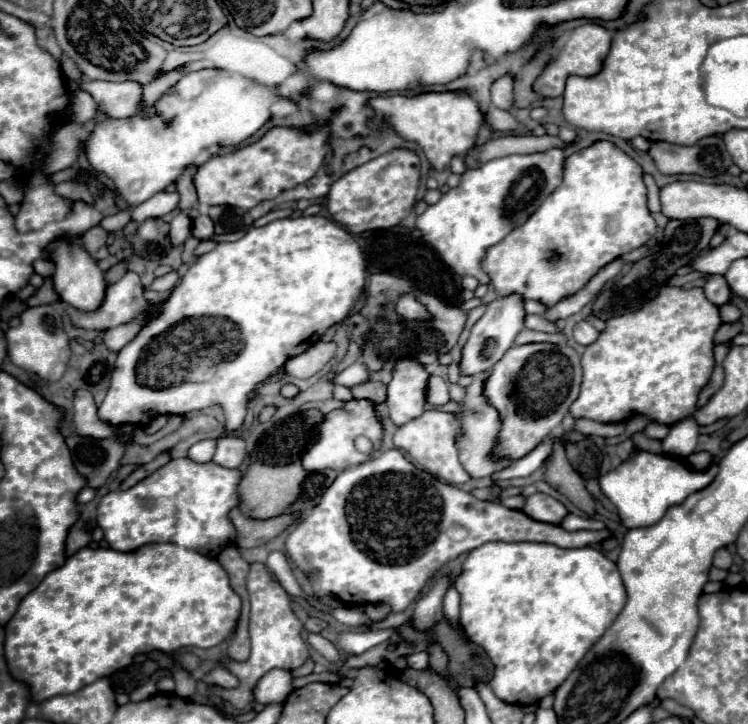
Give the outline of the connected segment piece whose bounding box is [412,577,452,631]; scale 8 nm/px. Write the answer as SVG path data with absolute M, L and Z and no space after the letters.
M440 577L432 583L430 591L416 601L416 609L414 609L414 615L412 615L412 623L414 623L416 629L424 631L424 629L430 629L436 621L440 621L442 599L444 599L444 595L450 587L452 587L452 579Z

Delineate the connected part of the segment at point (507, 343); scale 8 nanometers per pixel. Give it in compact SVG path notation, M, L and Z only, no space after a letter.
M512 293L508 297L496 297L486 305L484 315L476 321L472 327L472 333L462 349L462 369L466 375L476 375L480 371L492 369L496 361L502 359L502 355L512 347L516 335L524 329L524 299L518 293Z

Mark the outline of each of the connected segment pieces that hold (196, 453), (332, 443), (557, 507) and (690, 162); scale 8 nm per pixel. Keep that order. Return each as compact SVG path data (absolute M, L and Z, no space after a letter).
M206 439L206 441L198 441L196 445L190 447L188 457L196 463L208 463L214 457L214 449L216 449L216 439Z
M366 399L348 401L344 409L328 413L326 419L318 427L320 427L318 441L308 449L308 453L302 459L302 465L308 471L320 471L320 469L344 471L344 469L348 469L352 465L360 465L360 463L368 461L368 455L360 453L354 447L354 439L364 435L364 437L368 437L374 443L374 447L378 447L380 439L382 439L382 423L380 423L380 419L374 413L374 405L370 401L366 401Z
M534 493L526 499L526 505L522 509L526 515L530 515L536 521L560 525L562 519L568 515L568 509L554 497L544 493Z
M718 135L704 137L690 147L656 141L652 143L648 153L662 175L690 173L702 177L716 177L732 165L732 159L724 149L724 141Z

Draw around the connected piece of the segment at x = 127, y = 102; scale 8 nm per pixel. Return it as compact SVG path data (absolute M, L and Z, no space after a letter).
M84 81L84 91L90 91L98 103L96 119L104 117L130 117L136 113L136 103L142 97L142 85L138 81Z

